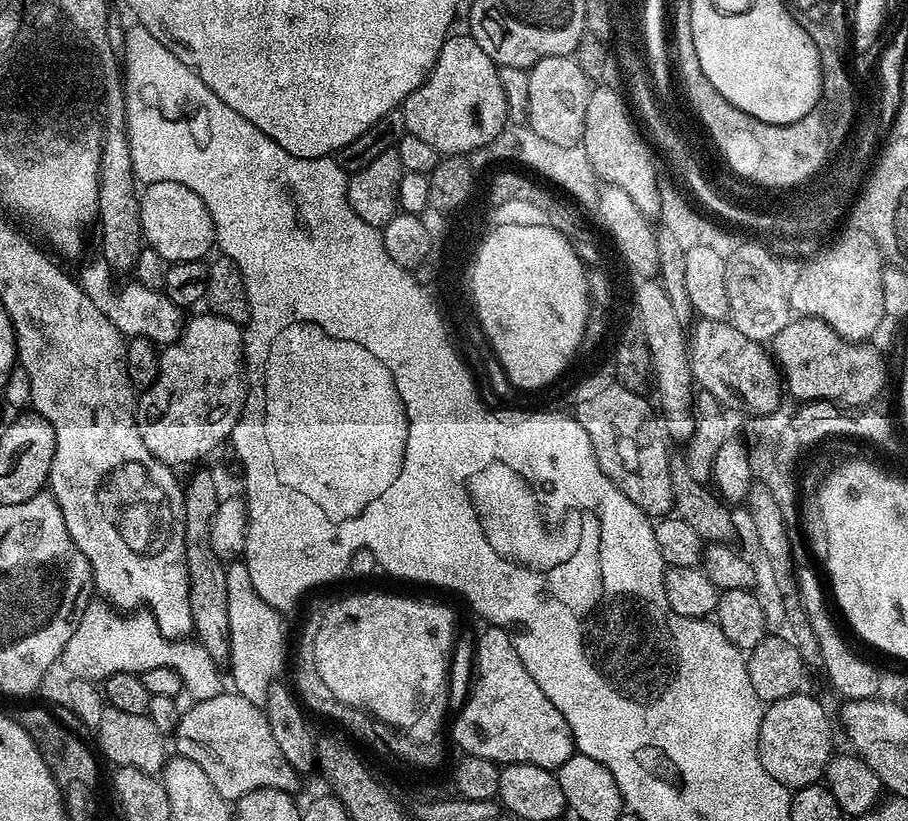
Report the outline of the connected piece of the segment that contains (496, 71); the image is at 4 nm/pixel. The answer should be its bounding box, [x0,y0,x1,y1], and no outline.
[402,35,508,156]

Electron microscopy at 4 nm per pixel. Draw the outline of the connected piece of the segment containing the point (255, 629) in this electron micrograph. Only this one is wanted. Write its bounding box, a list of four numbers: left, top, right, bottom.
[226,560,286,707]

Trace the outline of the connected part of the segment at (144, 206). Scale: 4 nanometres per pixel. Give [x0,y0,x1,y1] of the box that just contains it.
[139,182,216,262]

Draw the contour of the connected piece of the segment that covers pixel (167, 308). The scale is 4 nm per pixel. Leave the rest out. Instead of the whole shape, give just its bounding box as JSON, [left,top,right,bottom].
[78,258,186,346]

